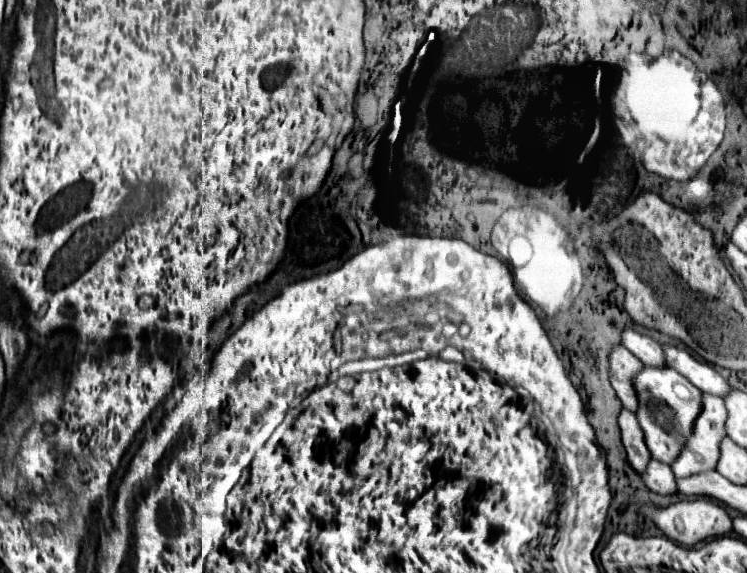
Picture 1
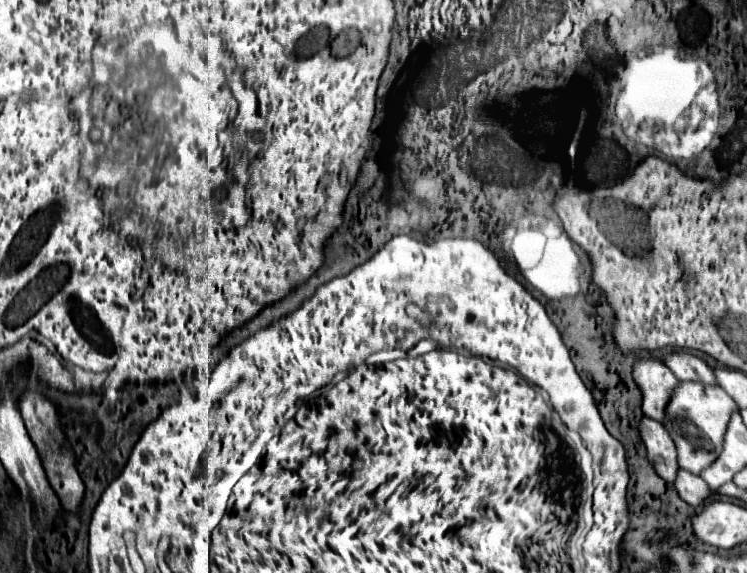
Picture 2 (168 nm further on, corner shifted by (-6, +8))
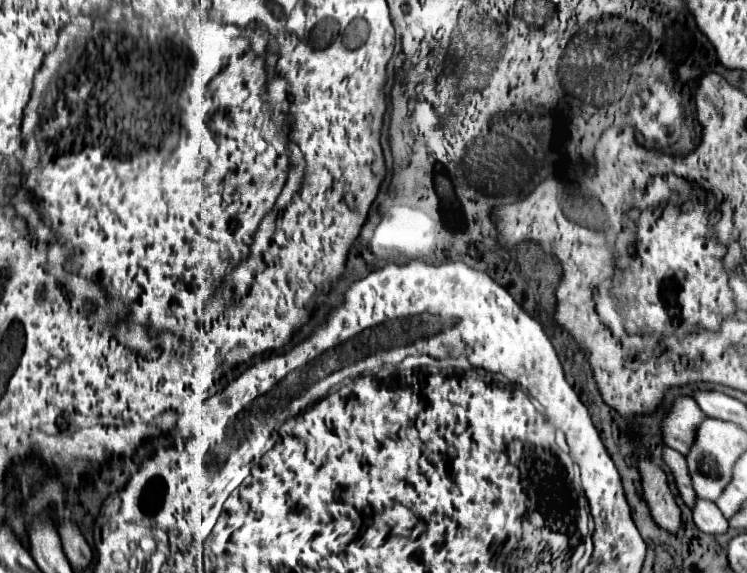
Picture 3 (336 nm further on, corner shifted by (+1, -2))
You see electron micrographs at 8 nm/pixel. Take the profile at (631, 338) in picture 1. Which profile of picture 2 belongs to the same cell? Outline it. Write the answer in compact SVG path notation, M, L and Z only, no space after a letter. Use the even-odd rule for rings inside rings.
M667 350L663 356L663 364L667 364L667 368L671 368L671 372L679 380L699 380L705 384L715 384L713 370L701 358L689 352Z

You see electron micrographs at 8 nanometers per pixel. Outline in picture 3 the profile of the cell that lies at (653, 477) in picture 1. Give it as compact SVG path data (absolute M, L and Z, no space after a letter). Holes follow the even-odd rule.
M696 500L696 506L692 510L694 524L706 532L706 534L726 534L728 532L728 520L724 514L720 514L720 508L714 502L708 500Z

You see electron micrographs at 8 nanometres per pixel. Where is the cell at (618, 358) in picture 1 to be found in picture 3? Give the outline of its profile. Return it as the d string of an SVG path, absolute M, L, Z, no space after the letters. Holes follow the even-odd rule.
M688 396L676 398L674 408L668 412L662 424L666 446L686 456L688 446L692 444L692 438L696 438L696 426L700 426L700 418L706 418L706 414L696 406L692 398Z

